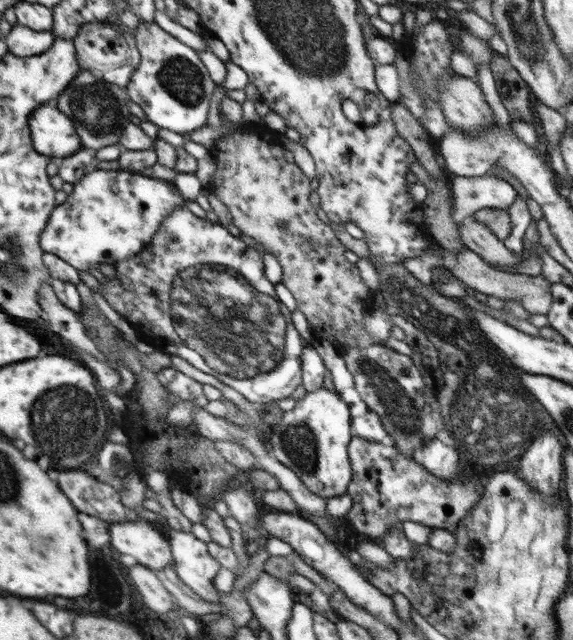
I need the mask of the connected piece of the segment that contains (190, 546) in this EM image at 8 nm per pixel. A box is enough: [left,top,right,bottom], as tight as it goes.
[168,529,221,602]

